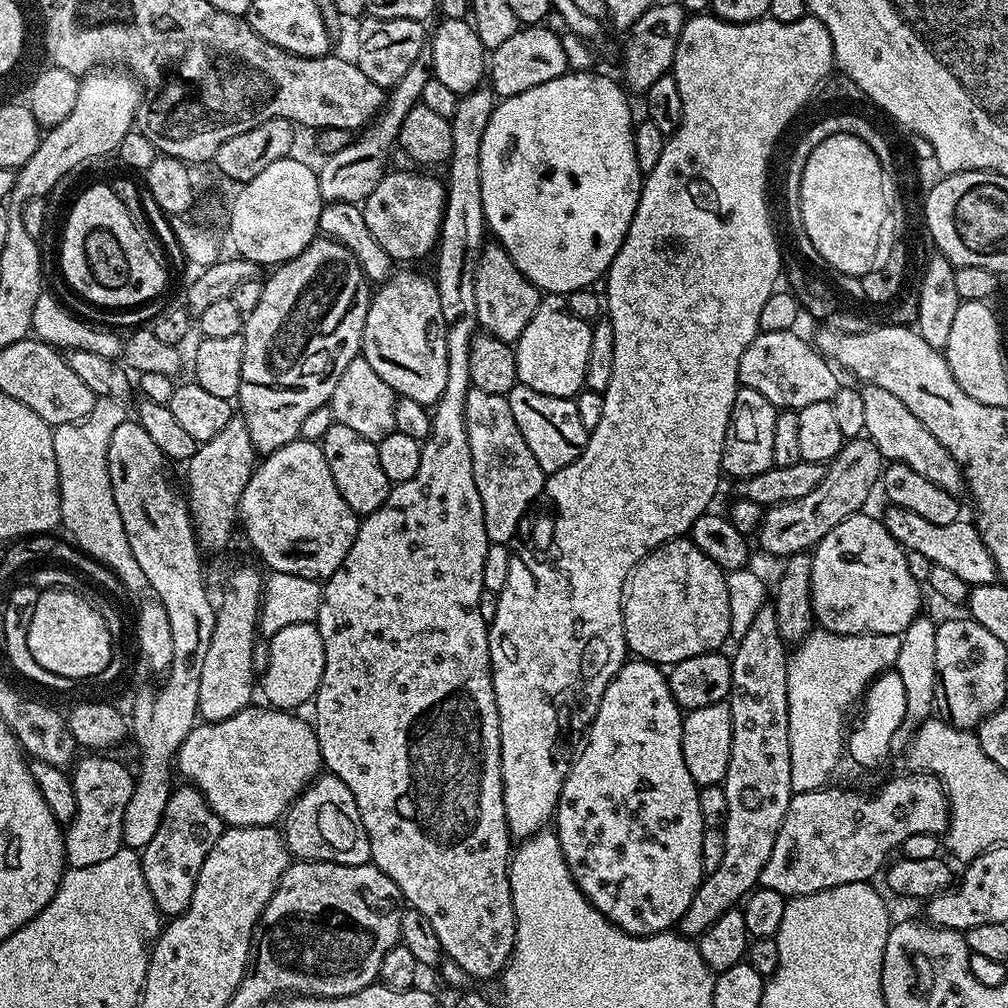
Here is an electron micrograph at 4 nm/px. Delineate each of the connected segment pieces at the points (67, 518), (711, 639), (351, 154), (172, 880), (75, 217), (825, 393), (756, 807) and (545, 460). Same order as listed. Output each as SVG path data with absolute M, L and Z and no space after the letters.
M96 397L94 410L86 414L78 422L66 422L53 427L54 458L58 458L58 482L60 483L60 522L65 532L74 541L80 551L94 557L100 564L107 566L120 579L122 586L129 592L145 591L149 587L146 575L138 566L134 553L130 550L126 528L123 526L122 515L118 512L118 505L114 500L114 490L111 489L110 470L108 469L108 451L114 430L126 421L124 414L125 401Z
M691 539L664 541L628 577L624 593L624 642L633 657L648 660L657 666L671 666L707 652L720 652L723 644L729 643L731 630L726 573L706 558L706 554L702 554Z
M426 46L422 51L419 52L418 58L414 60L414 63L412 66L410 66L409 70L406 70L406 74L402 76L402 78L399 80L399 82L395 85L393 89L389 91L389 94L387 95L387 98L385 99L385 105L380 111L380 115L376 117L375 120L372 121L371 124L368 125L365 129L363 129L356 137L355 140L352 140L346 147L342 148L340 152L334 153L330 157L327 157L323 162L324 164L321 166L319 165L317 176L319 178L319 192L321 199L325 203L345 203L345 204L362 204L364 200L370 195L370 193L373 192L374 188L378 186L378 182L381 181L382 177L385 175L385 173L388 171L388 152L391 150L391 148L395 147L395 144L397 143L397 140L400 137L400 130L402 126L402 119L406 118L406 115L410 112L410 110L413 109L414 105L418 104L421 98L422 89L426 86L427 82L432 78L432 66L433 66L433 54L431 47Z
M173 787L157 833L140 852L146 886L150 886L150 894L154 894L156 907L168 918L181 916L190 906L190 898L194 898L194 886L198 882L198 870L202 870L206 854L210 854L214 842L218 842L226 827L199 789L183 787Z
M107 183L96 184L93 188L88 188L76 201L72 204L72 209L68 212L68 221L64 224L64 241L60 244L60 262L58 258L58 268L64 271L64 276L68 279L68 284L73 293L77 296L83 297L92 305L100 305L104 308L109 308L112 304L128 304L135 300L143 300L146 296L151 296L160 288L161 277L166 273L166 268L162 263L162 260L154 258L150 254L150 250L146 248L146 242L142 240L141 235L137 233L137 228L133 225L133 219L130 218L130 214L126 214L126 206L122 206L122 202L118 202L118 194L114 194L114 190Z
M799 331L760 332L738 362L738 378L743 387L758 390L766 402L778 410L799 410L814 402L826 402L842 387L837 369L824 356L799 336Z
M770 606L759 608L742 638L735 641L736 653L731 653L730 690L727 704L730 706L732 719L732 745L730 746L730 762L722 781L726 794L726 822L722 829L726 838L726 854L722 854L722 866L718 870L707 873L700 881L694 898L682 914L678 928L689 938L698 938L726 910L737 907L759 885L760 875L770 858L770 850L774 850L774 838L782 826L782 818L786 818L786 806L790 806L790 798L794 795L790 782L790 726L788 725L788 695L786 694L786 678L788 677L789 651L784 639L778 634L778 618L774 618L774 610Z
M519 382L508 391L507 398L510 402L510 414L514 414L514 422L518 422L518 430L522 430L522 438L526 438L530 454L534 454L534 459L538 461L538 466L542 466L545 474L570 466L570 462L574 462L582 454L590 430L582 426L575 399L551 397Z

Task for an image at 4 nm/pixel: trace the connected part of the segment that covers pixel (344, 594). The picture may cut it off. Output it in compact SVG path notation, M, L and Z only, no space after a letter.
M481 86L473 92L460 97L458 110L451 118L452 158L446 165L447 202L444 204L443 224L440 227L440 242L434 249L436 256L436 272L434 279L438 290L438 302L442 305L442 322L446 322L446 390L442 390L440 400L434 405L432 425L428 439L420 445L422 462L418 462L418 474L401 484L391 485L386 502L378 510L359 521L356 537L338 570L323 581L320 593L320 609L314 621L316 629L322 634L324 643L324 673L320 684L316 687L314 705L316 704L316 720L314 729L318 746L321 750L323 767L331 775L337 776L346 786L350 786L350 794L354 794L354 802L358 802L358 814L362 814L362 826L366 826L366 834L370 838L371 863L375 864L382 874L386 874L398 886L401 897L411 907L425 916L434 925L434 934L438 934L443 955L453 960L464 971L465 977L476 980L492 980L501 975L509 958L512 957L516 941L516 915L510 890L508 866L510 853L514 848L513 837L508 835L506 822L506 806L504 805L504 783L500 769L500 715L494 698L492 685L492 659L488 645L489 624L478 614L478 598L484 590L482 582L482 565L486 562L486 550L490 543L486 534L486 522L482 510L482 498L478 494L478 486L474 486L474 466L470 454L470 438L466 434L464 421L464 399L472 387L470 378L470 342L478 335L478 305L474 299L474 278L480 251L486 243L486 225L484 207L482 206L482 170L480 169L480 151L482 150L482 134L486 134L486 122L490 122L490 114L495 110L498 100L491 87Z

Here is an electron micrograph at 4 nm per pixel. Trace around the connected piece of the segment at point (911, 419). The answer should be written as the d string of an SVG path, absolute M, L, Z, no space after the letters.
M864 384L860 393L865 407L865 435L880 451L885 461L910 466L922 478L929 478L930 482L942 486L951 496L957 497L965 491L964 475L953 456L898 398L894 398L894 394L890 394L890 390Z

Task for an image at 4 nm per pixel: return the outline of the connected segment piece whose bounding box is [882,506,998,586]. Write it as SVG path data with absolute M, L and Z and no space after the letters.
M888 506L885 509L882 519L886 530L900 543L901 548L930 558L932 564L937 564L944 567L945 570L951 570L953 574L958 574L958 578L962 578L970 586L997 583L994 558L990 554L990 550L986 550L975 523L968 521L967 524L967 519L961 518L946 526L937 526L934 522L926 522L926 518L914 514L914 510L895 506Z

